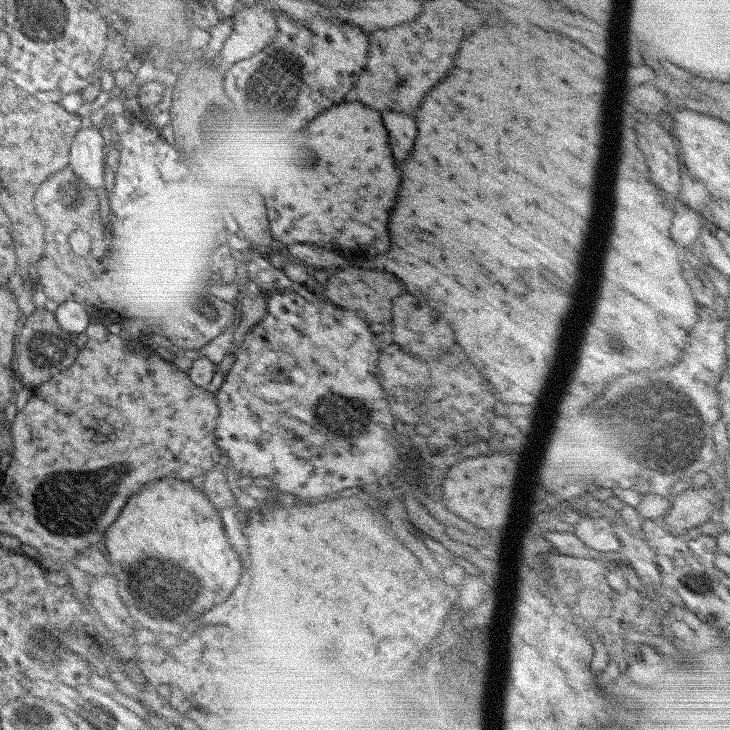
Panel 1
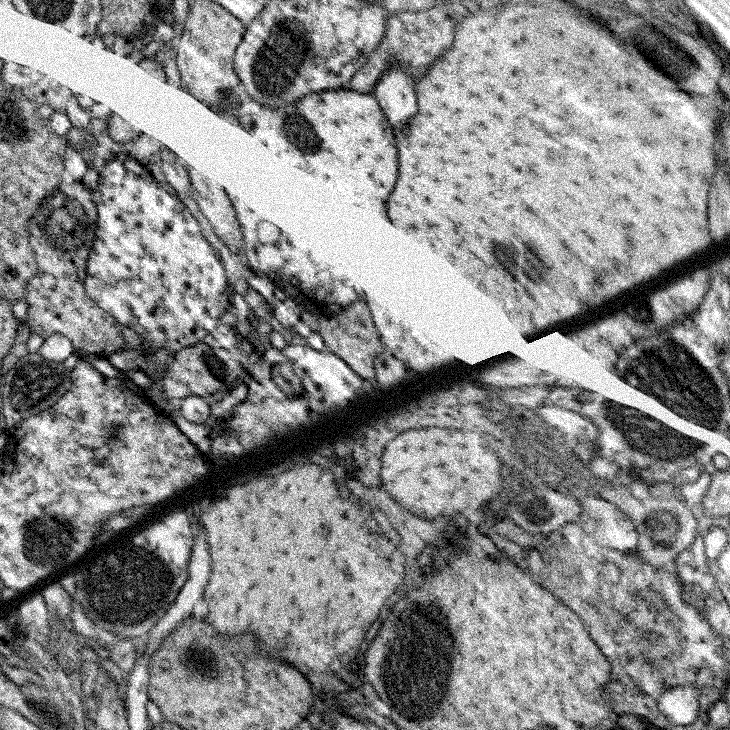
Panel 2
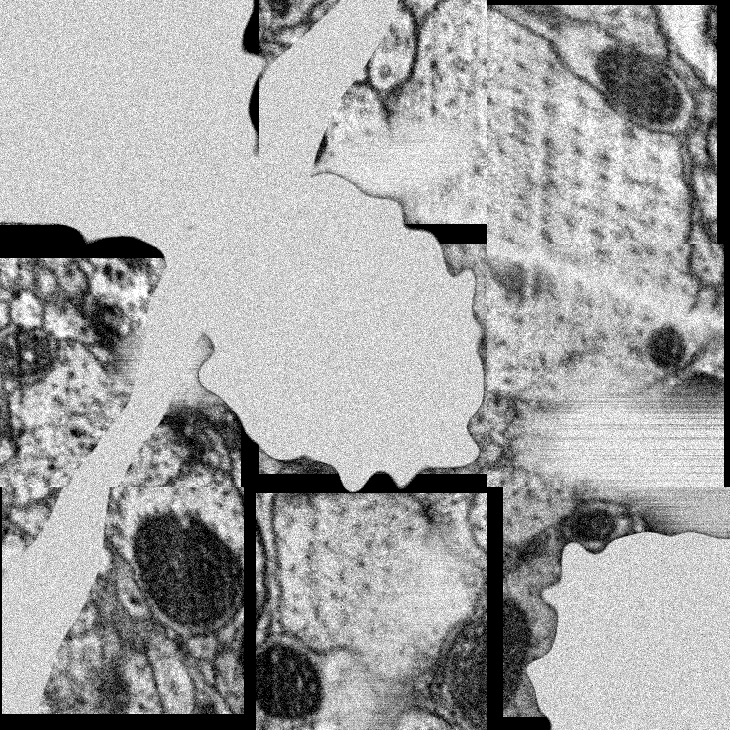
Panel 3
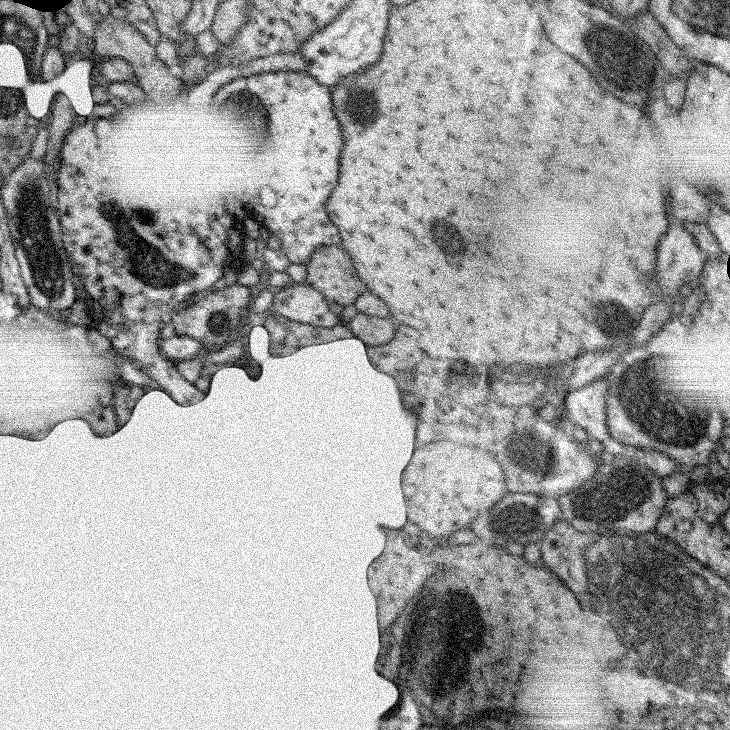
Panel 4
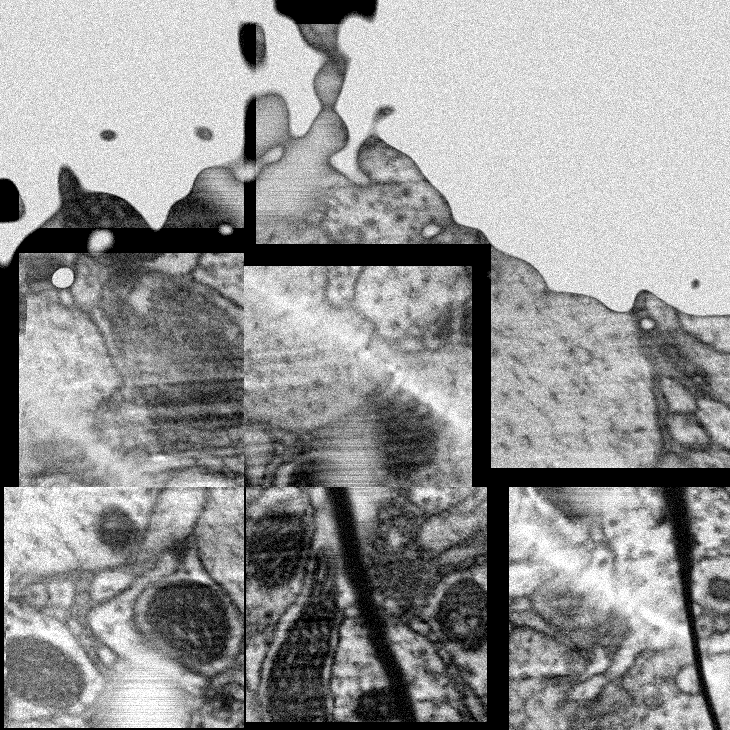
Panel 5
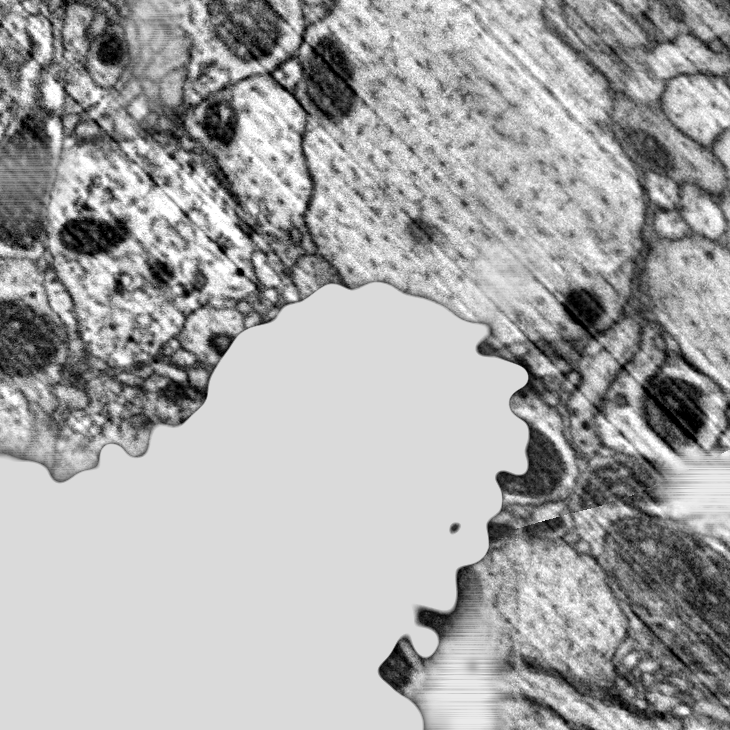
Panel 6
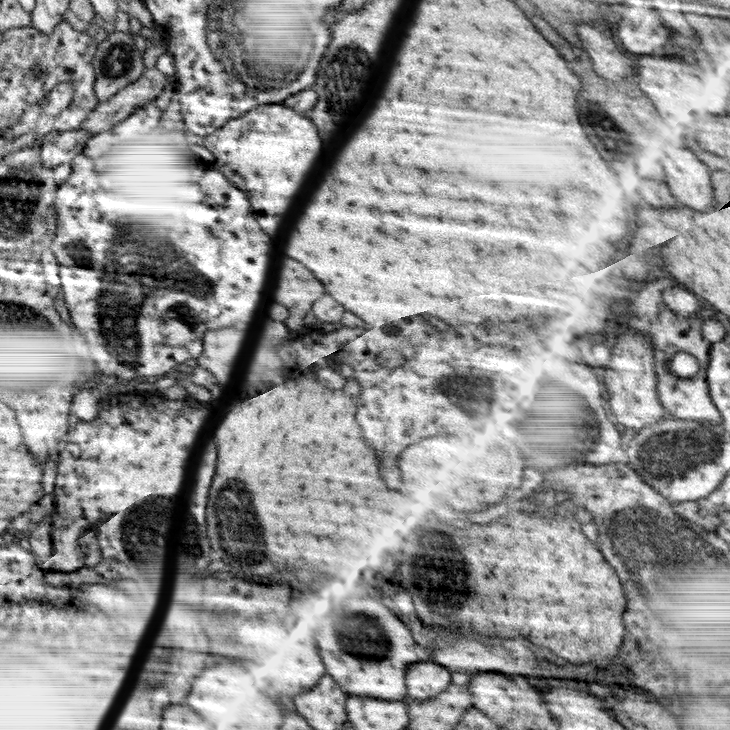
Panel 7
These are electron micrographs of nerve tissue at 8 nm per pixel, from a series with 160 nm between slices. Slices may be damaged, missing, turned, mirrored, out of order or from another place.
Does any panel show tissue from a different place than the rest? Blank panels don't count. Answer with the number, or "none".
none

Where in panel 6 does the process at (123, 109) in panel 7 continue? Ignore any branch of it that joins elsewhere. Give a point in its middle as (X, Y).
(174, 56)

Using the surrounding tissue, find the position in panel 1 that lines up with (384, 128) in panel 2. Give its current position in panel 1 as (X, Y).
(377, 133)

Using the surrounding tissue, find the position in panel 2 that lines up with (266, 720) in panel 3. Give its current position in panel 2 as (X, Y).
(187, 699)

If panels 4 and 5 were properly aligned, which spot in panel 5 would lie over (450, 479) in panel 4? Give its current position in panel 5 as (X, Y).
(421, 279)

